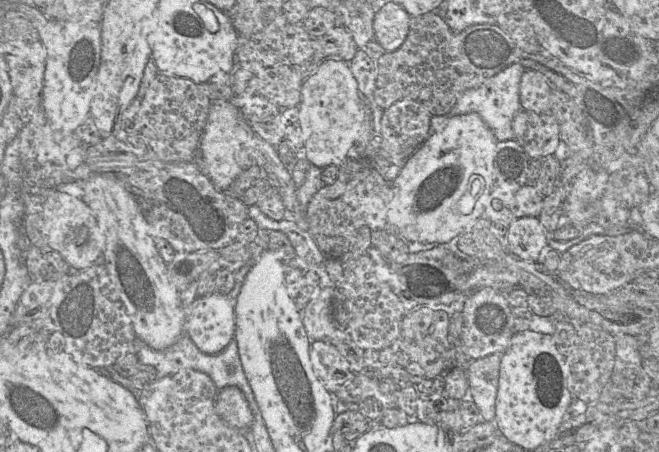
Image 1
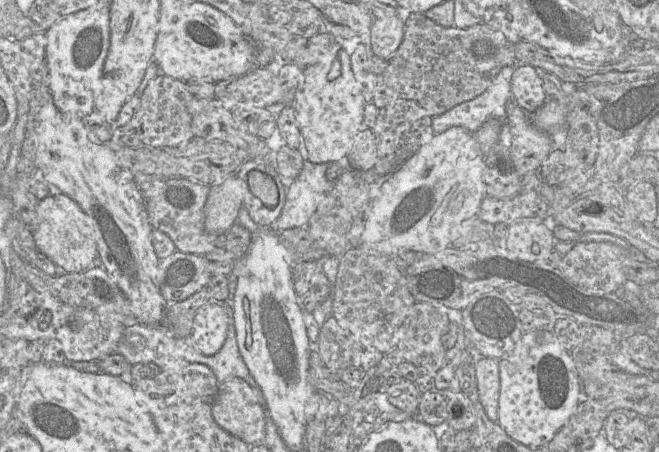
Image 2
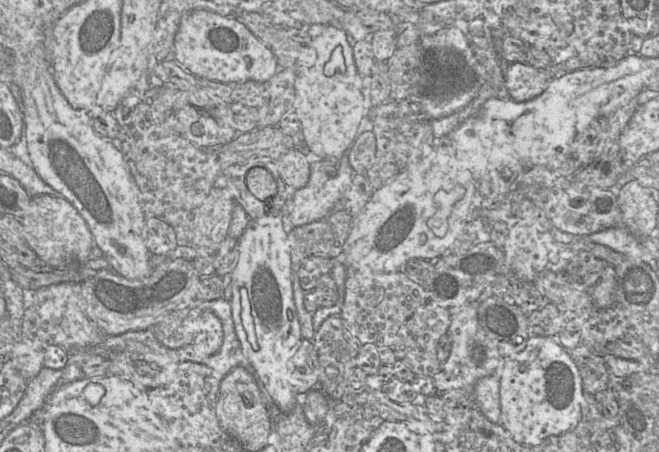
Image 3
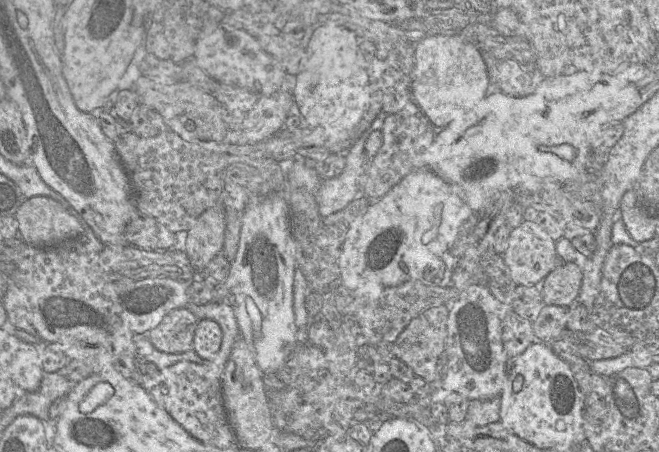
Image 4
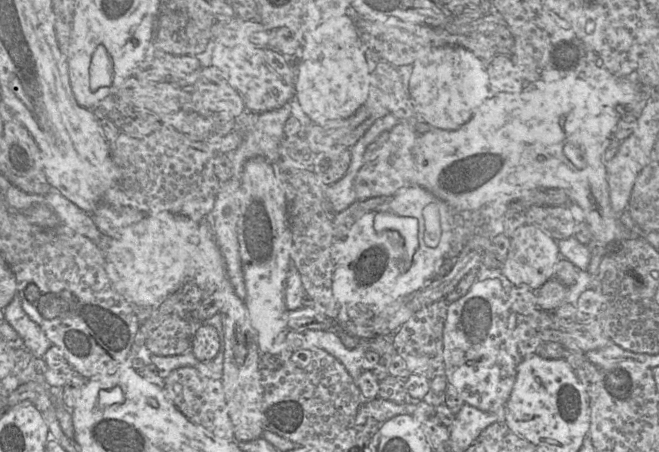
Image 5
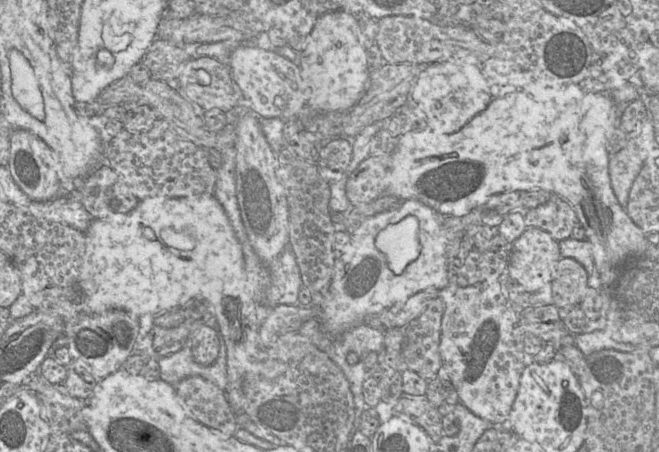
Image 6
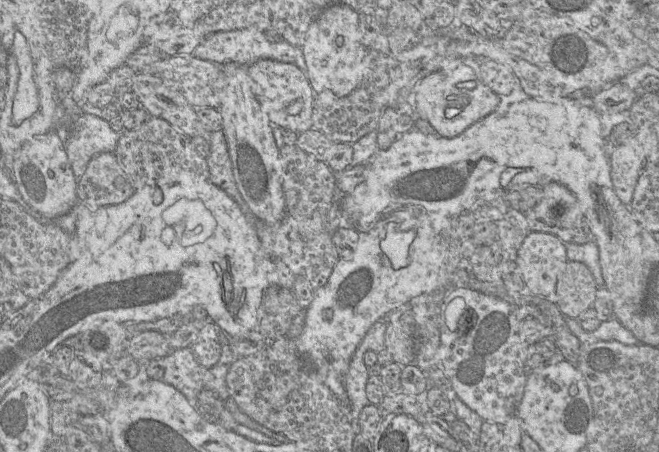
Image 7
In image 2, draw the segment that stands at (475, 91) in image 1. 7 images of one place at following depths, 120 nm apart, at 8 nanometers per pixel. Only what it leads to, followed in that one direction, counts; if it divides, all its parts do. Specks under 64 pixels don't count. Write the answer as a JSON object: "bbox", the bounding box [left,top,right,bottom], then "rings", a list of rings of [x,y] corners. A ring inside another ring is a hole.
{"bbox":[433,66,514,134],"rings":[[[513,66],[503,67],[482,94],[433,117],[434,134],[443,133],[451,127],[462,127],[474,133],[490,119],[506,125],[507,106],[512,100],[511,80],[514,69]]]}

